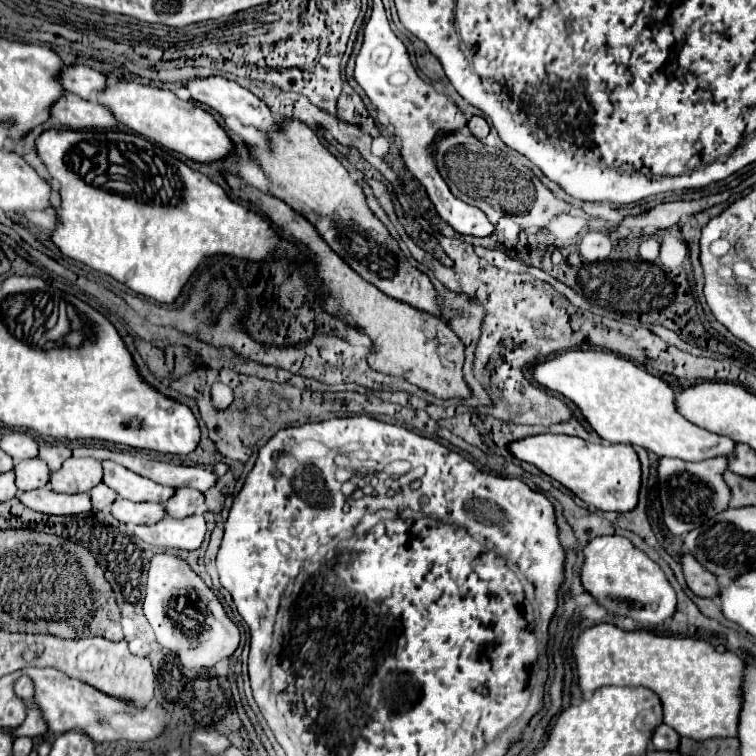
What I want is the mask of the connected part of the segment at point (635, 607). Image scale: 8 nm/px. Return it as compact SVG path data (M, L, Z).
M599 536L585 546L581 582L599 606L645 626L659 626L677 612L677 596L663 570L623 536Z

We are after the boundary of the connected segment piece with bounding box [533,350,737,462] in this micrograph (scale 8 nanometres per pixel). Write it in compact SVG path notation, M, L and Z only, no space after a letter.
M567 350L537 364L533 368L533 378L537 384L573 400L591 428L611 444L643 446L661 458L669 456L687 462L729 456L733 446L737 446L731 438L713 434L683 418L677 410L671 386L619 354L603 350Z

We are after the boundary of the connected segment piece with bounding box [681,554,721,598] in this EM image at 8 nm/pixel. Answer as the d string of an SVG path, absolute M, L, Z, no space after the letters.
M685 554L683 560L683 574L687 580L687 586L691 588L693 594L701 596L701 598L717 598L717 590L721 590L717 578L713 574L709 574L709 570L705 570L693 556Z

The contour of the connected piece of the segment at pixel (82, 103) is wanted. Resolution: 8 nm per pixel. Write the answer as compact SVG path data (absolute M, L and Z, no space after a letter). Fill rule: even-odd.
M65 94L53 104L51 118L65 128L97 128L97 130L123 130L123 124L113 118L111 110L95 100L83 100L75 94Z

